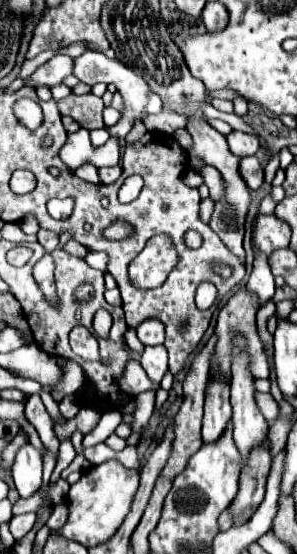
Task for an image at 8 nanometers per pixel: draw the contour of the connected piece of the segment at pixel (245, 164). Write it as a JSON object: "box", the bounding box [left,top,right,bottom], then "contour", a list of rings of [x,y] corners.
{"box":[240,156,264,190],"contour":[[[246,156],[240,160],[240,174],[250,190],[258,190],[264,182],[264,164],[258,156]]]}

